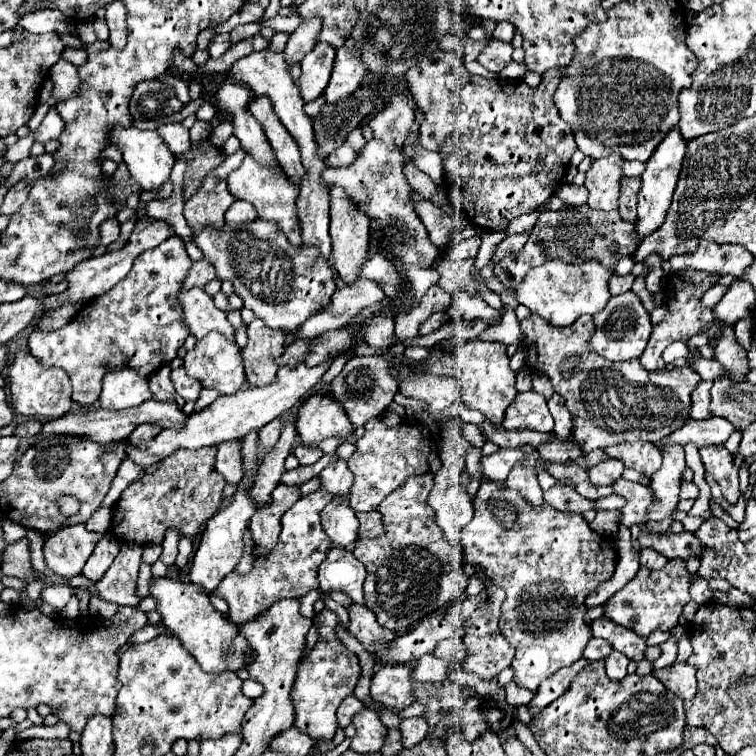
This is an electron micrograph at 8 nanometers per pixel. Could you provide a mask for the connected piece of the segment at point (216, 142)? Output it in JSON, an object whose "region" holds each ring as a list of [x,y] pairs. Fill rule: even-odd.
{"region":[[[223,121],[221,125],[213,127],[211,137],[209,137],[209,143],[211,143],[215,149],[219,149],[231,133],[233,133],[233,125],[231,125],[231,121]]]}

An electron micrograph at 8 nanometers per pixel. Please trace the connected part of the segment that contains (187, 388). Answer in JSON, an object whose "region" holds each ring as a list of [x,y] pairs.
{"region":[[[183,367],[171,371],[171,381],[173,381],[173,385],[175,385],[175,391],[177,391],[185,401],[197,401],[197,399],[199,399],[201,383],[195,381],[193,377],[189,377]]]}

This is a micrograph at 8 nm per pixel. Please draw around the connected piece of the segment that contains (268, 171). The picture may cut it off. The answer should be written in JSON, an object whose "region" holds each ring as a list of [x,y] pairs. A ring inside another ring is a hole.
{"region":[[[245,153],[241,167],[227,177],[227,187],[229,187],[231,195],[235,195],[237,199],[245,199],[245,201],[253,203],[255,209],[257,209],[257,215],[261,219],[275,221],[287,233],[287,237],[293,245],[301,243],[301,223],[299,223],[299,215],[297,215],[299,187],[289,183],[289,179],[285,177],[281,167],[277,169],[277,167],[261,165],[253,159],[251,153]]]}

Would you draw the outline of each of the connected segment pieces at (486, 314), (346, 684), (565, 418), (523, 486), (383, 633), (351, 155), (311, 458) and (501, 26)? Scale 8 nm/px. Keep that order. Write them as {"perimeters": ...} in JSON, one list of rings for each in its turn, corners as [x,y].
{"perimeters":[[[[457,291],[453,297],[453,305],[449,313],[463,321],[487,321],[489,327],[497,325],[501,321],[501,313],[493,307],[489,307],[481,297],[469,295],[467,291]]],[[[329,609],[319,611],[319,639],[311,651],[303,655],[297,669],[297,681],[291,689],[291,699],[295,705],[295,727],[307,733],[313,741],[319,737],[333,739],[337,729],[337,707],[345,697],[349,697],[359,681],[361,667],[355,653],[351,653],[335,634],[335,625],[339,623],[337,615]]],[[[553,393],[553,397],[549,399],[547,405],[549,405],[549,411],[555,419],[555,431],[561,437],[567,437],[571,433],[571,413],[567,411],[563,397],[559,397],[559,393]]],[[[527,445],[521,449],[527,457],[527,461],[523,461],[523,465],[517,465],[511,475],[507,477],[505,481],[505,487],[511,487],[511,489],[517,489],[529,505],[533,507],[539,507],[543,505],[543,491],[539,487],[539,481],[537,481],[537,473],[535,469],[531,469],[531,465],[535,463],[535,457],[537,457],[537,451],[535,449],[527,449]]],[[[351,603],[347,611],[349,611],[349,625],[347,625],[349,633],[355,635],[369,653],[371,653],[371,643],[391,641],[391,637],[395,635],[393,631],[379,627],[379,623],[375,621],[375,615],[365,605]]],[[[343,143],[327,157],[327,165],[329,167],[347,167],[355,161],[355,157],[357,157],[357,151],[349,143]]],[[[297,445],[295,451],[293,451],[293,455],[297,457],[297,461],[301,465],[313,465],[313,463],[317,463],[323,457],[321,449],[307,449],[305,445]]],[[[501,21],[501,23],[497,23],[497,27],[495,27],[495,31],[493,31],[493,37],[511,43],[513,33],[515,33],[515,27],[513,27],[509,21]]]]}

